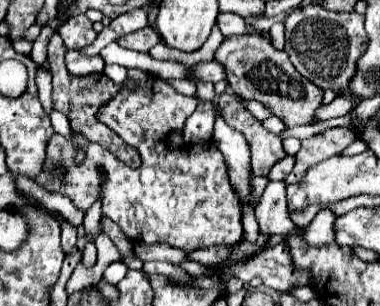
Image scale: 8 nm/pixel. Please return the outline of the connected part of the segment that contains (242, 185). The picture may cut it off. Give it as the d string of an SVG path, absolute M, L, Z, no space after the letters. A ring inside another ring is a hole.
M217 115L217 121L215 121L213 141L227 161L229 177L231 177L233 187L241 195L247 197L249 195L249 175L251 175L251 167L249 167L251 159L249 159L247 141L241 137L241 133L227 127L227 123L223 123L223 117L219 117L219 115Z

